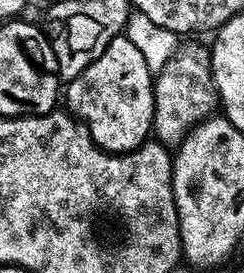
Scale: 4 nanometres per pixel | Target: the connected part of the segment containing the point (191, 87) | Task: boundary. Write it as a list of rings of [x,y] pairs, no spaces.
[[[194,41],[179,42],[170,60],[162,71],[157,72],[154,81],[154,126],[152,135],[157,142],[167,149],[177,148],[178,144],[205,119],[211,118],[219,106],[218,92],[214,89],[214,78],[210,72],[210,52]]]

